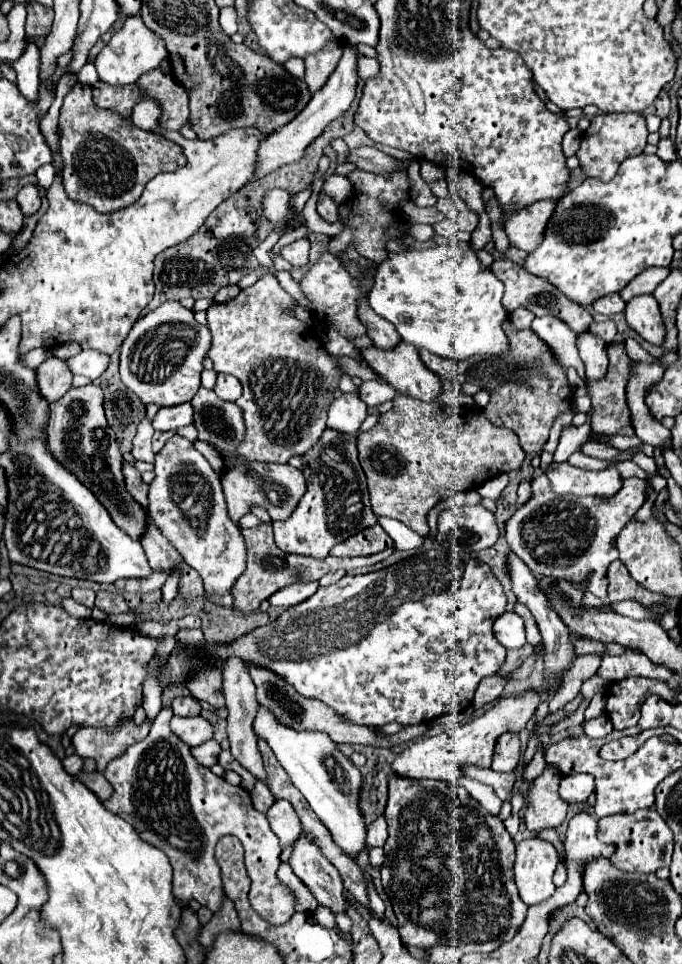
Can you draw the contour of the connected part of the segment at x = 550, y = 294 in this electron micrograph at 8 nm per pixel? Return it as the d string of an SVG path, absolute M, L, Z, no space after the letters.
M496 259L490 269L492 269L492 273L506 285L504 299L502 299L502 305L506 307L506 311L514 311L514 309L518 309L518 307L526 307L526 309L534 311L536 317L552 315L552 317L562 319L572 331L586 331L588 325L592 323L590 311L584 309L582 305L578 305L576 301L568 299L562 291L558 291L556 285L552 285L550 281L546 281L546 277L532 275L532 273L524 271L520 265L512 263L510 259Z

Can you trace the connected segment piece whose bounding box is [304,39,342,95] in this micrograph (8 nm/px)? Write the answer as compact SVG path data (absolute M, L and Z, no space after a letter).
M334 39L324 53L314 53L312 57L306 57L306 75L304 81L310 89L310 93L314 95L316 91L322 89L322 85L326 85L328 77L332 75L332 71L336 69L338 57L342 55L342 43L338 39Z

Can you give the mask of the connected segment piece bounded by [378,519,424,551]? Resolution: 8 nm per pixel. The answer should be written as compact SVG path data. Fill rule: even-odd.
M378 519L378 525L392 537L394 547L398 551L408 551L408 549L420 549L424 545L424 537L418 535L416 531L410 531L404 523L394 521L394 519Z

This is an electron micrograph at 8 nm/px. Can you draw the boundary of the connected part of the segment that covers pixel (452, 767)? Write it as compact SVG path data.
M526 689L520 695L510 695L506 699L498 699L492 709L488 709L484 715L476 717L474 721L466 725L452 727L440 735L426 737L404 749L392 763L392 773L410 777L410 779L444 779L450 783L456 783L460 773L458 769L464 763L474 763L478 767L490 767L494 747L502 733L514 733L518 735L526 723L532 719L540 705L540 693L534 689Z

